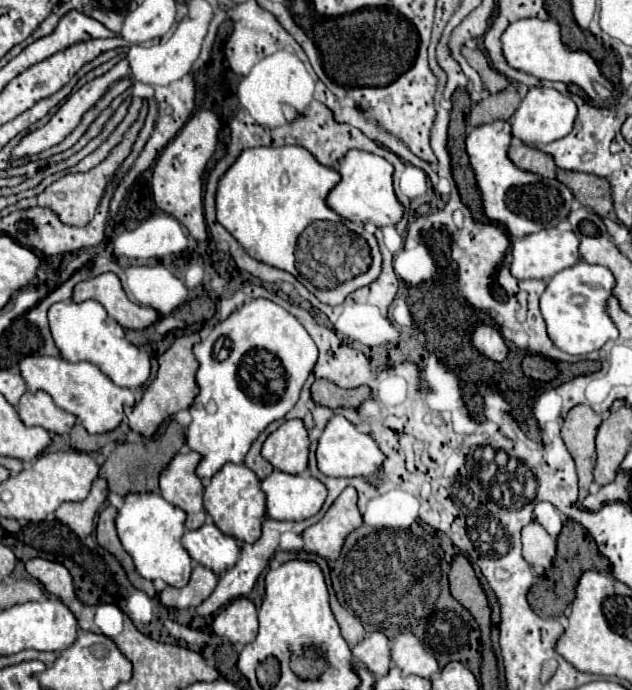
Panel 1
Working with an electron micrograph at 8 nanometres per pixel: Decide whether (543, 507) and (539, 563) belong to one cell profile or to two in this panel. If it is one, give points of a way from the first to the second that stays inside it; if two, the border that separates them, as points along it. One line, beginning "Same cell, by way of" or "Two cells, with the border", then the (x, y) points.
Two cells, with the border (535, 520), (552, 537), (557, 538)

